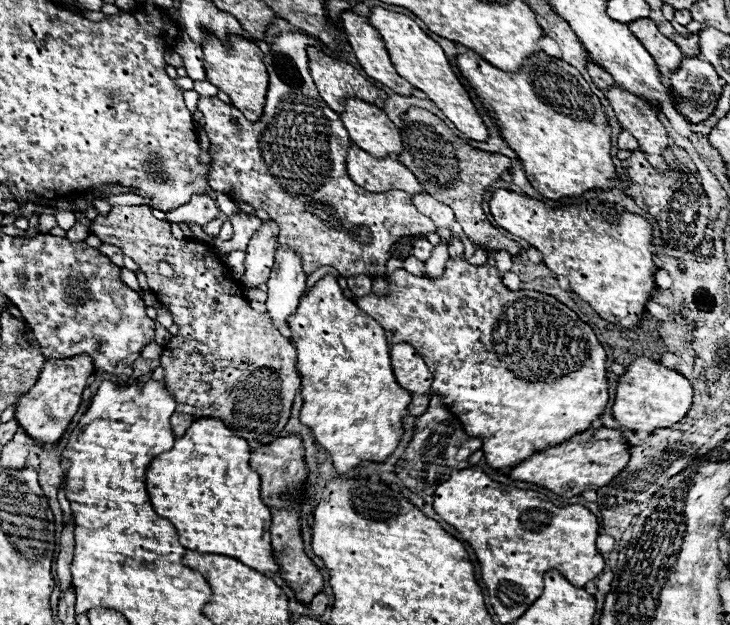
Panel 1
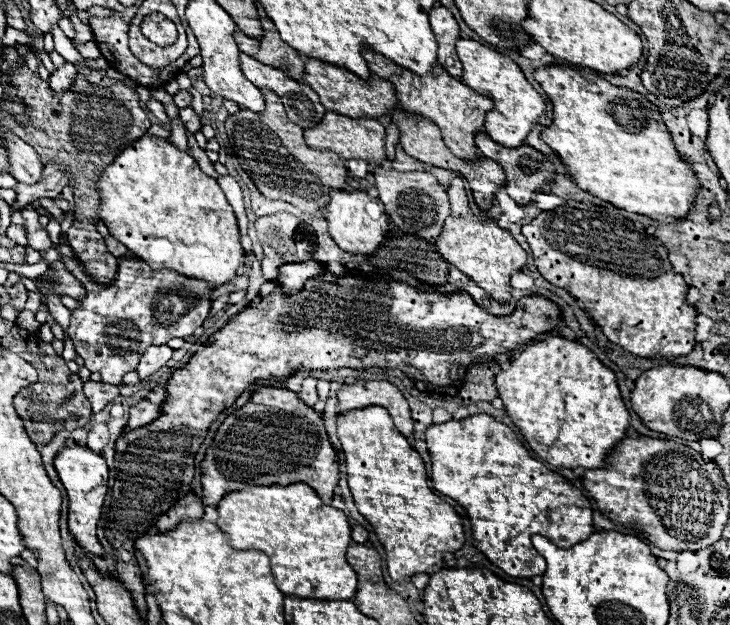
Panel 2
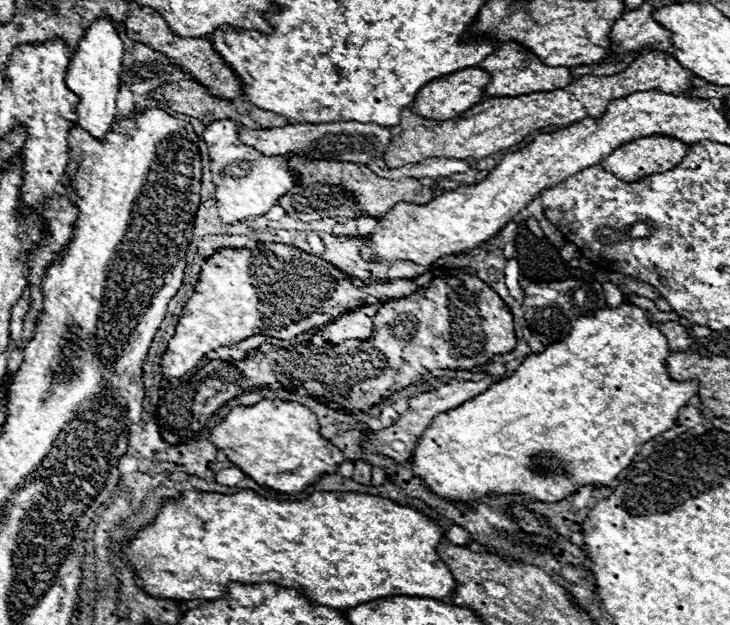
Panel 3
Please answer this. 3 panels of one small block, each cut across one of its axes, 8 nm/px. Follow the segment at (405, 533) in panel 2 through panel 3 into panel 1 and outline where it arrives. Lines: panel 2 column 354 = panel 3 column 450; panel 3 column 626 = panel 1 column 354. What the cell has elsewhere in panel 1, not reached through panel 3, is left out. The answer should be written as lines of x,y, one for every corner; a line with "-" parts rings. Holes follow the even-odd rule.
334,276
320,278
300,300
298,310
288,318
292,330
292,344
298,350
296,370
302,378
302,398
304,406
300,410
300,422
310,426
316,444
320,444
334,462
340,474
348,474
362,462
384,462
402,438
402,416
410,404
410,394
402,390
390,366
390,348
384,338
384,328
370,316
366,316
352,300
348,300
-
364,316
364,326
358,326

